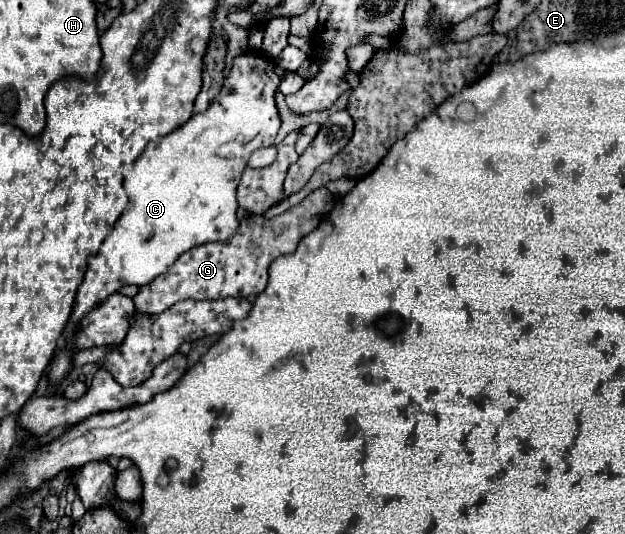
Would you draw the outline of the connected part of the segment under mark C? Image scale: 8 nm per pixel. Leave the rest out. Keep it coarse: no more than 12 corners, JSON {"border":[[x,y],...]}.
{"border":[[237,56],[209,108],[155,138],[129,208],[89,260],[47,372],[75,328],[189,248],[229,242],[237,186],[281,126],[279,76]]}

